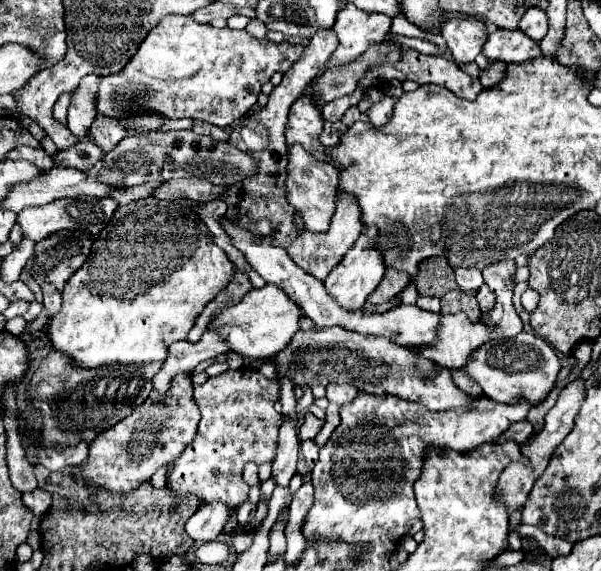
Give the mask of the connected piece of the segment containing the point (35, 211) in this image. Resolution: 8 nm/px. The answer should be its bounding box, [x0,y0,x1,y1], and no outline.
[17,198,117,242]

